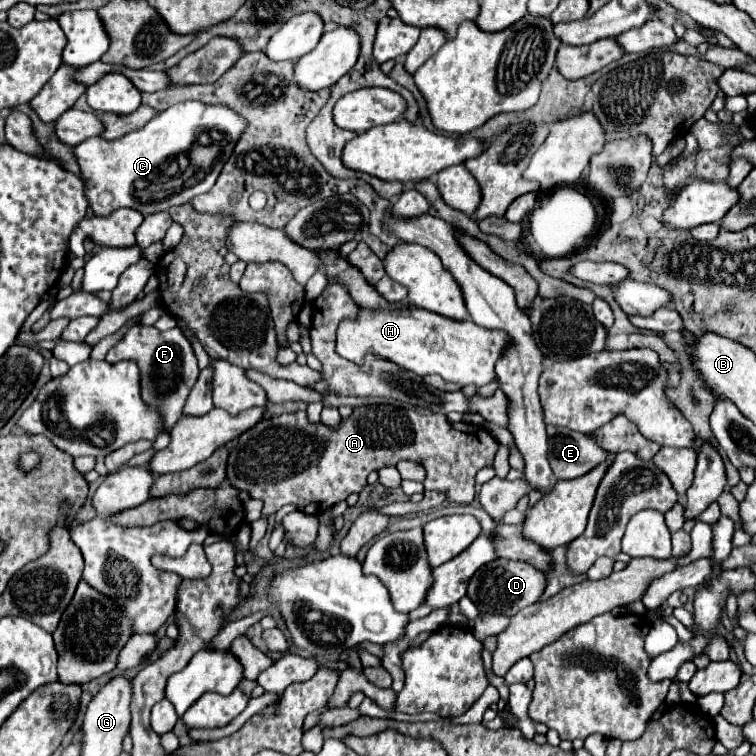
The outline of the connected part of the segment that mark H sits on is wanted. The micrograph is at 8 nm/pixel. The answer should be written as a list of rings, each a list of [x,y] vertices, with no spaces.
[[[408,307],[406,311],[368,311],[360,309],[358,319],[344,319],[338,327],[336,351],[354,363],[362,363],[366,353],[376,353],[418,375],[438,373],[444,381],[466,385],[488,385],[496,381],[494,365],[508,351],[510,339],[504,331],[478,327],[474,321],[444,319],[432,311]]]

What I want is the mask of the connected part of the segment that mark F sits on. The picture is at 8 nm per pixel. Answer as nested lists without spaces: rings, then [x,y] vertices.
[[[136,325],[132,327],[124,339],[120,339],[106,355],[106,361],[116,363],[122,359],[136,359],[140,365],[140,385],[142,385],[142,397],[148,405],[160,407],[164,413],[166,429],[174,427],[174,423],[182,415],[182,407],[186,403],[186,397],[190,395],[192,385],[196,383],[196,377],[200,373],[196,353],[190,345],[190,341],[184,337],[184,333],[176,327],[170,331],[158,331],[156,327],[148,325]]]

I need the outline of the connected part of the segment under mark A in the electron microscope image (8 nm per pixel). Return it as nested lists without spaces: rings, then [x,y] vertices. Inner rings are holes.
[[[368,405],[354,409],[350,419],[342,419],[338,429],[330,429],[322,423],[312,425],[306,413],[284,413],[280,417],[266,419],[256,427],[248,429],[240,435],[238,445],[232,449],[228,459],[228,479],[240,491],[250,491],[252,499],[262,499],[262,513],[268,517],[276,513],[282,505],[294,503],[298,511],[308,515],[320,515],[330,509],[338,501],[346,499],[350,493],[360,493],[366,485],[366,479],[372,469],[396,465],[398,461],[418,461],[426,469],[426,489],[442,491],[454,503],[472,503],[474,491],[474,475],[482,467],[494,465],[494,457],[498,451],[496,439],[486,427],[478,427],[472,423],[450,423],[444,415],[420,415],[416,411],[406,411],[392,405]]]

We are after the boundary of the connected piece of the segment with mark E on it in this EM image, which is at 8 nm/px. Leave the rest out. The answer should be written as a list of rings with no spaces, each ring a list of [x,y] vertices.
[[[548,427],[548,461],[556,479],[576,479],[586,475],[598,463],[604,463],[608,451],[596,443],[594,435]]]

